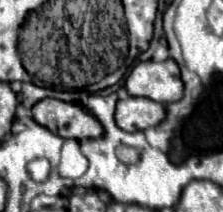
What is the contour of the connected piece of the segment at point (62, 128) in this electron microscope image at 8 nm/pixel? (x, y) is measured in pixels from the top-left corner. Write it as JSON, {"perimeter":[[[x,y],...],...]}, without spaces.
{"perimeter":[[[43,99],[33,107],[33,119],[65,139],[93,139],[103,135],[103,125],[85,107],[59,99]]]}

